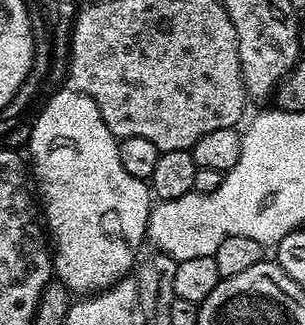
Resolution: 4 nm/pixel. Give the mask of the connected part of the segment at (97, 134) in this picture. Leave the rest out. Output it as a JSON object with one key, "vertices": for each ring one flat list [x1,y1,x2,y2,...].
{"vertices":[[66,91,57,93,40,110,39,117,33,120,29,160,41,197,45,228,53,245,54,275,58,283,66,286,73,294,94,294,124,279,136,265,135,255,139,247,145,244,153,193,148,181,133,178,125,171,125,166,121,166,119,140,109,130,109,126,105,126,105,118,101,118,97,102,80,92]]}

